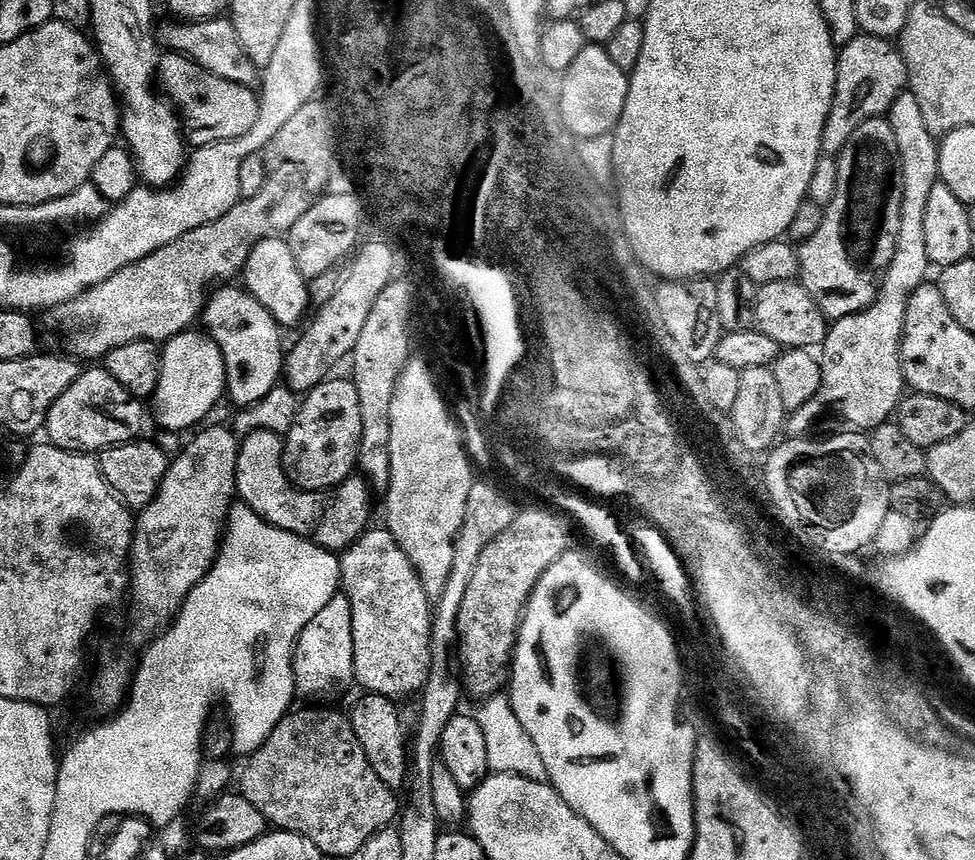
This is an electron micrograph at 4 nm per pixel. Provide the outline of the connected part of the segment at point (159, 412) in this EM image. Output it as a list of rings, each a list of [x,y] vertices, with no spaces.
[[[196,331],[178,334],[162,348],[162,374],[158,378],[158,390],[150,401],[150,412],[168,432],[184,432],[187,428],[203,425],[212,407],[226,392],[228,375],[220,347],[211,336]]]

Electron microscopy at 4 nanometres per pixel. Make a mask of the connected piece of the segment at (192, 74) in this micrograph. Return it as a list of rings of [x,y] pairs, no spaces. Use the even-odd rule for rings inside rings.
[[[178,52],[161,55],[158,84],[163,95],[178,109],[182,131],[193,149],[242,138],[260,117],[260,96],[253,89],[226,82],[226,78],[210,74],[189,56],[181,56]]]

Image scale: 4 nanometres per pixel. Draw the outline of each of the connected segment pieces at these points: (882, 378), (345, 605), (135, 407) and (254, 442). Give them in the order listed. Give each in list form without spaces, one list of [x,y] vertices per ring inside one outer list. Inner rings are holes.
[[[906,90],[894,102],[886,117],[894,130],[894,138],[900,151],[900,181],[902,182],[902,214],[898,222],[898,246],[894,246],[894,258],[884,272],[884,281],[876,295],[876,301],[866,310],[835,321],[828,329],[828,337],[818,355],[822,366],[822,386],[802,410],[791,413],[786,421],[786,432],[789,437],[800,438],[816,424],[816,419],[823,412],[837,412],[849,420],[851,427],[856,430],[871,430],[880,424],[889,423],[900,406],[906,392],[904,371],[900,365],[900,343],[904,337],[906,322],[906,306],[910,306],[910,298],[918,286],[929,279],[930,256],[926,254],[926,205],[934,186],[941,183],[940,178],[940,145],[937,137],[926,130],[926,122],[922,119],[920,99],[910,90]]]
[[[342,592],[326,604],[321,613],[308,622],[306,628],[296,643],[295,654],[292,657],[294,666],[295,688],[297,697],[318,698],[320,702],[344,693],[355,683],[354,672],[354,640],[353,640],[353,610],[350,608],[348,596]]]
[[[92,366],[81,371],[78,382],[54,402],[48,412],[46,425],[47,443],[67,452],[81,454],[99,454],[105,448],[113,448],[119,444],[129,444],[131,440],[141,439],[144,428],[145,401],[134,398],[126,390],[126,386],[110,378],[108,369],[103,366]]]
[[[255,431],[241,439],[236,455],[236,491],[267,524],[306,537],[328,551],[343,552],[371,525],[372,490],[366,479],[354,474],[336,489],[320,492],[297,488],[284,469],[283,437],[270,431]]]

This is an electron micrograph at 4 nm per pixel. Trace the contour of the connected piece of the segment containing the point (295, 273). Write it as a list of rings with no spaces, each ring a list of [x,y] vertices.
[[[271,236],[260,242],[246,262],[242,284],[254,299],[262,302],[266,310],[270,310],[272,317],[280,323],[281,329],[299,329],[305,323],[304,315],[310,311],[309,281],[305,280],[304,275],[298,270],[298,262],[294,262],[294,250],[290,250],[287,239]]]

